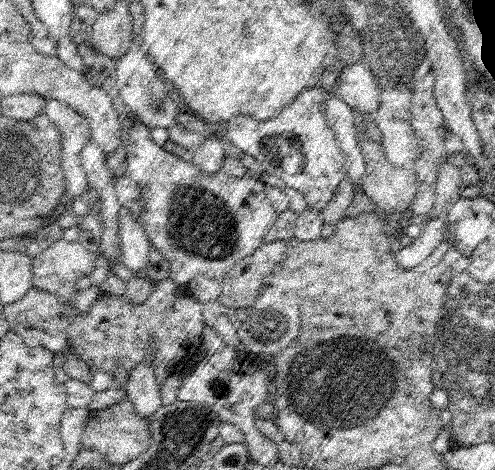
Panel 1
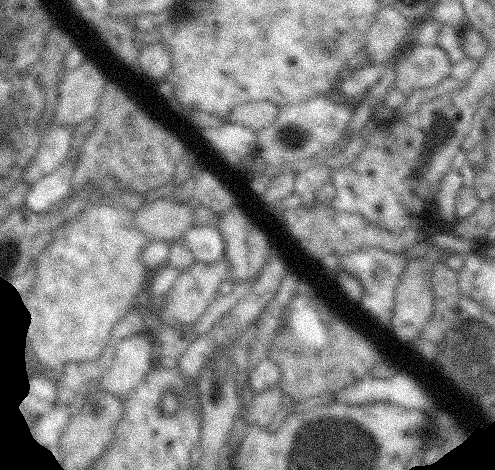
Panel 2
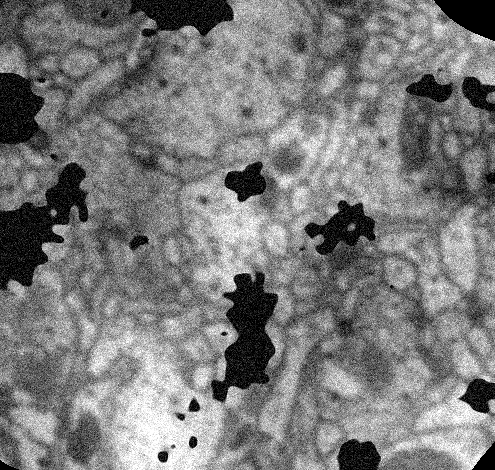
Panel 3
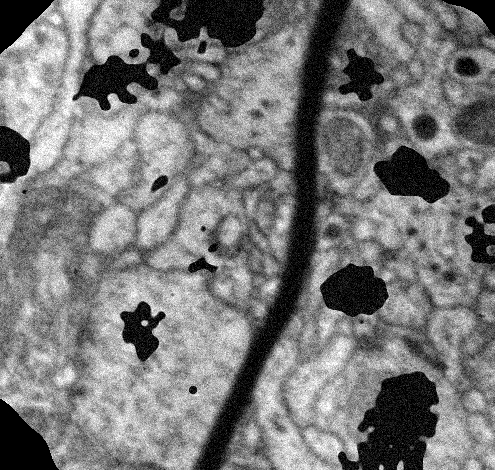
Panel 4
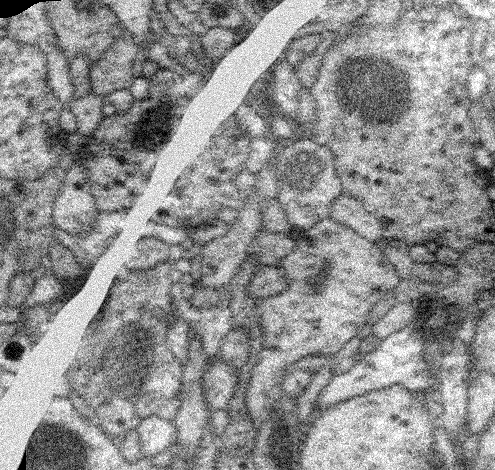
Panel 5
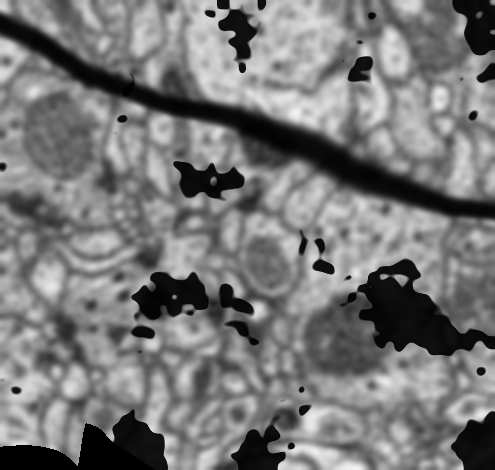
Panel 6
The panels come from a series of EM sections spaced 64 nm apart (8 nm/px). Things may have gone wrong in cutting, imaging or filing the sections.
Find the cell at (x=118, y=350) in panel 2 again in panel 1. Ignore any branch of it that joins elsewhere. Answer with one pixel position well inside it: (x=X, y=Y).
(x=112, y=32)

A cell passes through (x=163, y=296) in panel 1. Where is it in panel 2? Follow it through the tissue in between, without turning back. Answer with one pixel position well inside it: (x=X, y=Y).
(x=394, y=178)

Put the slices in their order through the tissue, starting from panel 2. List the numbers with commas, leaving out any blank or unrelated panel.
2, 3, 5, 6, 4, 1

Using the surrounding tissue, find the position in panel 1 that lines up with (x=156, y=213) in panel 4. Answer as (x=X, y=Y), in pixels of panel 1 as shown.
(x=345, y=122)

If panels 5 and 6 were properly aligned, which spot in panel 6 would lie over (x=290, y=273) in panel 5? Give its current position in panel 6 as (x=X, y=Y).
(x=244, y=155)

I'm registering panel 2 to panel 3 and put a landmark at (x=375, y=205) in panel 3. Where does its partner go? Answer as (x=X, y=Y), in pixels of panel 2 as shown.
(x=356, y=216)

